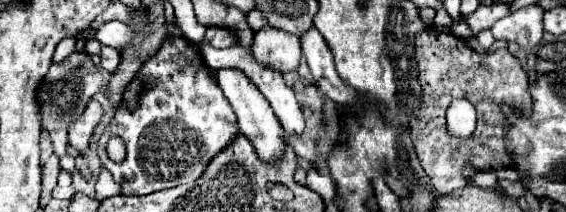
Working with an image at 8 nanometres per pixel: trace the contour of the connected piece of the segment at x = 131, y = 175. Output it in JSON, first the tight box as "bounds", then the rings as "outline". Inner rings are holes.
{"bounds":[98,37,238,195],"outline":[[[166,37],[156,53],[138,69],[136,77],[144,81],[136,109],[120,103],[114,119],[98,139],[98,157],[102,161],[102,167],[106,167],[112,173],[114,181],[120,183],[124,195],[148,195],[182,183],[194,183],[208,167],[208,161],[212,161],[212,157],[216,157],[220,149],[226,149],[238,135],[238,121],[228,99],[216,85],[216,79],[210,75],[204,57],[198,51],[198,45],[188,41],[186,37]],[[112,135],[122,137],[126,143],[128,155],[122,163],[110,161],[106,153],[106,141]]]}

